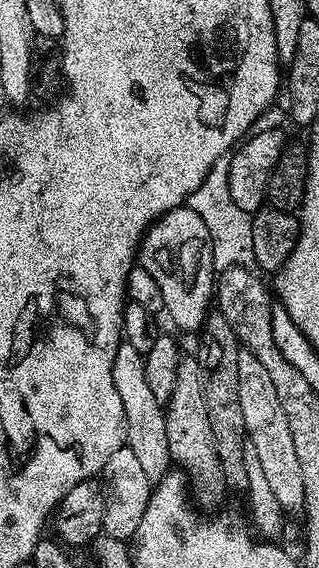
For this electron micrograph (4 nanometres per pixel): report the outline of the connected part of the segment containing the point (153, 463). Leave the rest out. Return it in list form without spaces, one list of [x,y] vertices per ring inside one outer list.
[[[122,341],[112,361],[112,375],[115,388],[118,389],[119,400],[123,403],[126,446],[138,457],[143,472],[151,482],[160,481],[162,475],[168,473],[172,458],[167,446],[167,426],[164,405],[157,401],[152,389],[148,387],[145,357],[136,351],[131,344]]]

